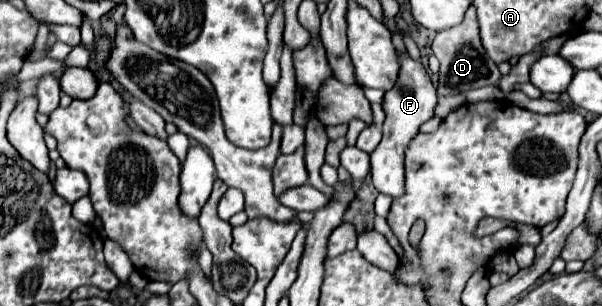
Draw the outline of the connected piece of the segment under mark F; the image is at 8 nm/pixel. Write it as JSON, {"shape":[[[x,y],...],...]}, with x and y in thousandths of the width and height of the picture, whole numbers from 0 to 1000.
{"shape":[[[659,170],[659,196],[663,196],[663,216],[666,216],[663,248],[659,248],[659,275],[650,294],[640,301],[636,333],[633,333],[636,359],[643,373],[643,386],[636,399],[636,458],[616,503],[620,601],[630,627],[646,634],[653,647],[663,647],[673,627],[669,503],[673,503],[679,464],[696,431],[696,412],[703,399],[709,399],[713,386],[719,386],[719,359],[723,359],[723,340],[726,340],[723,281],[716,275],[716,255],[713,255],[709,229],[703,222],[703,209],[686,196],[679,183],[679,170]]]}

